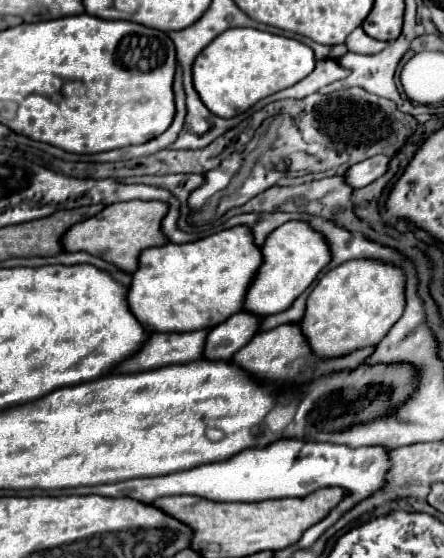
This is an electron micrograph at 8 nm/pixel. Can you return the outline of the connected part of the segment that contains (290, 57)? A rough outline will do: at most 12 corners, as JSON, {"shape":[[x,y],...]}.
{"shape":[[229,28],[195,60],[205,106],[233,118],[315,68],[309,46]]}

